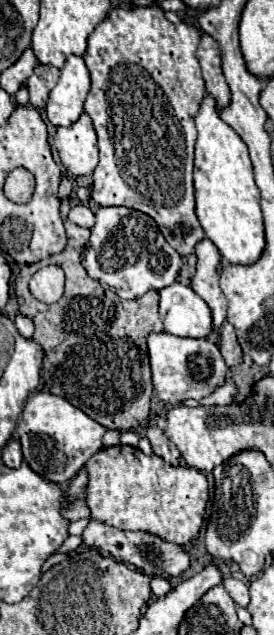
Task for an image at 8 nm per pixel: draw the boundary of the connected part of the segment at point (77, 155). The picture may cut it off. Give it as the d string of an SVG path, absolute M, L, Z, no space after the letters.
M82 114L72 126L58 128L54 146L60 162L74 176L88 176L98 164L98 146L94 124L88 114Z

